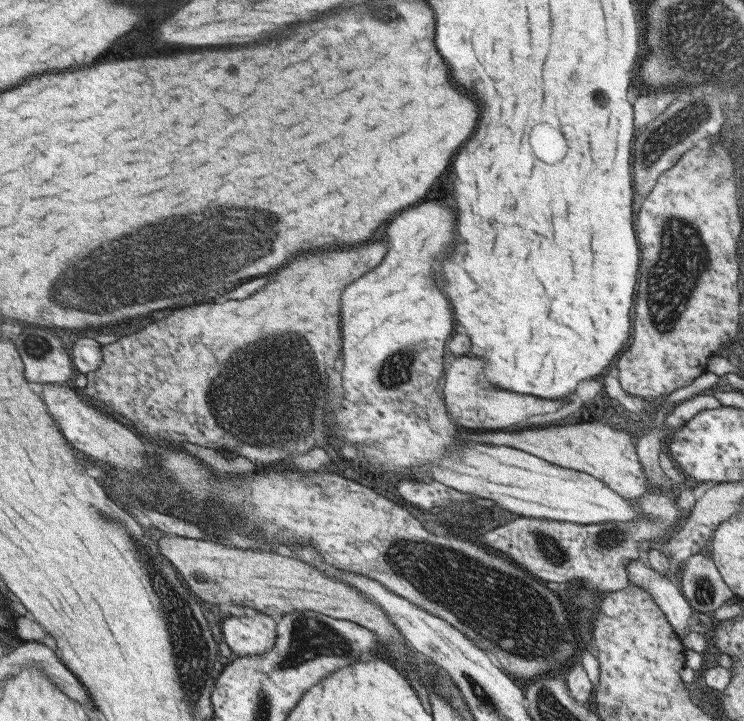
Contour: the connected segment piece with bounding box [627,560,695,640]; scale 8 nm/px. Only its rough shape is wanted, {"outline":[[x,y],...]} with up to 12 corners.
{"outline":[[645,561],[627,566],[631,583],[662,610],[679,640],[692,609],[675,580]]}

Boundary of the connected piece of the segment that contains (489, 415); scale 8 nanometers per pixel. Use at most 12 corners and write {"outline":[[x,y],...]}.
{"outline":[[458,355],[443,369],[443,404],[465,430],[501,429],[555,412],[495,388],[483,360]]}

